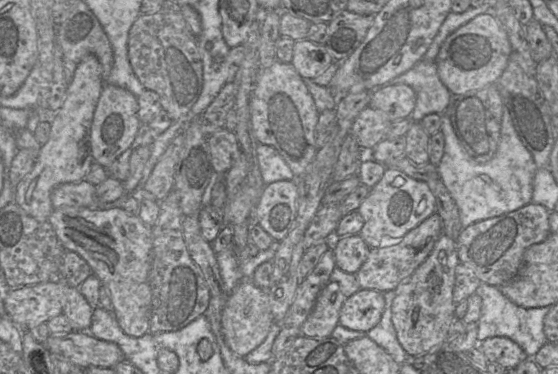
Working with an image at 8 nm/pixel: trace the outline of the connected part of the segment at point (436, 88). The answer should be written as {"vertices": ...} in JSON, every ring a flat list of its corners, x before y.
{"vertices":[[420,61,413,68,392,79,387,85,408,85,416,93,416,104,411,114,414,122,426,115,443,114,452,99,452,93,441,82,435,62]]}

